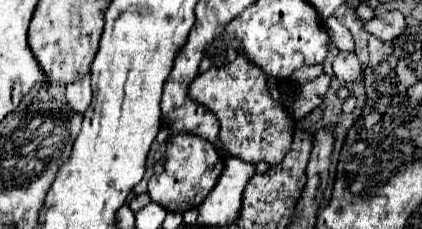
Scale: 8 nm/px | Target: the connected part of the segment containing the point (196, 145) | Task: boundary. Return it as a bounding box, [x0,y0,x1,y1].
[148,135,224,213]

